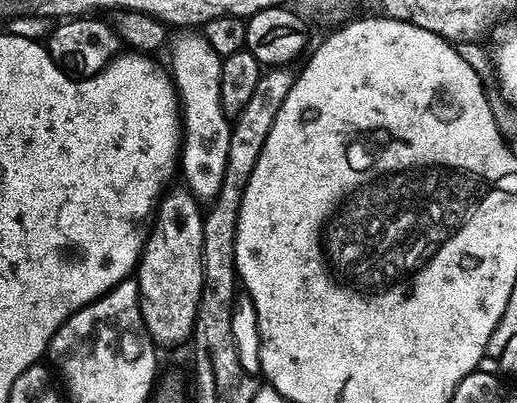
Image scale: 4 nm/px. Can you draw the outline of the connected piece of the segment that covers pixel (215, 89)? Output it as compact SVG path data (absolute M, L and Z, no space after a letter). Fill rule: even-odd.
M179 30L170 37L171 64L169 71L175 81L175 90L179 94L181 105L181 123L183 126L183 142L181 145L181 176L182 183L188 192L200 202L210 202L221 190L221 178L225 178L225 158L229 158L229 138L231 137L232 121L223 112L221 106L221 57L213 46L203 37L199 30Z

